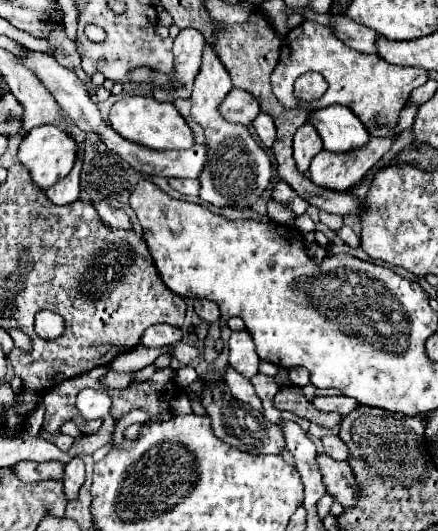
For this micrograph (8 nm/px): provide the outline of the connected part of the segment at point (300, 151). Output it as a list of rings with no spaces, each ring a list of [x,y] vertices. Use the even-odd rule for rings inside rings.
[[[309,122],[303,124],[295,132],[295,138],[293,138],[293,158],[297,162],[299,172],[305,172],[311,164],[311,158],[321,150],[323,150],[323,146],[321,146],[321,138],[319,138],[317,130]]]

